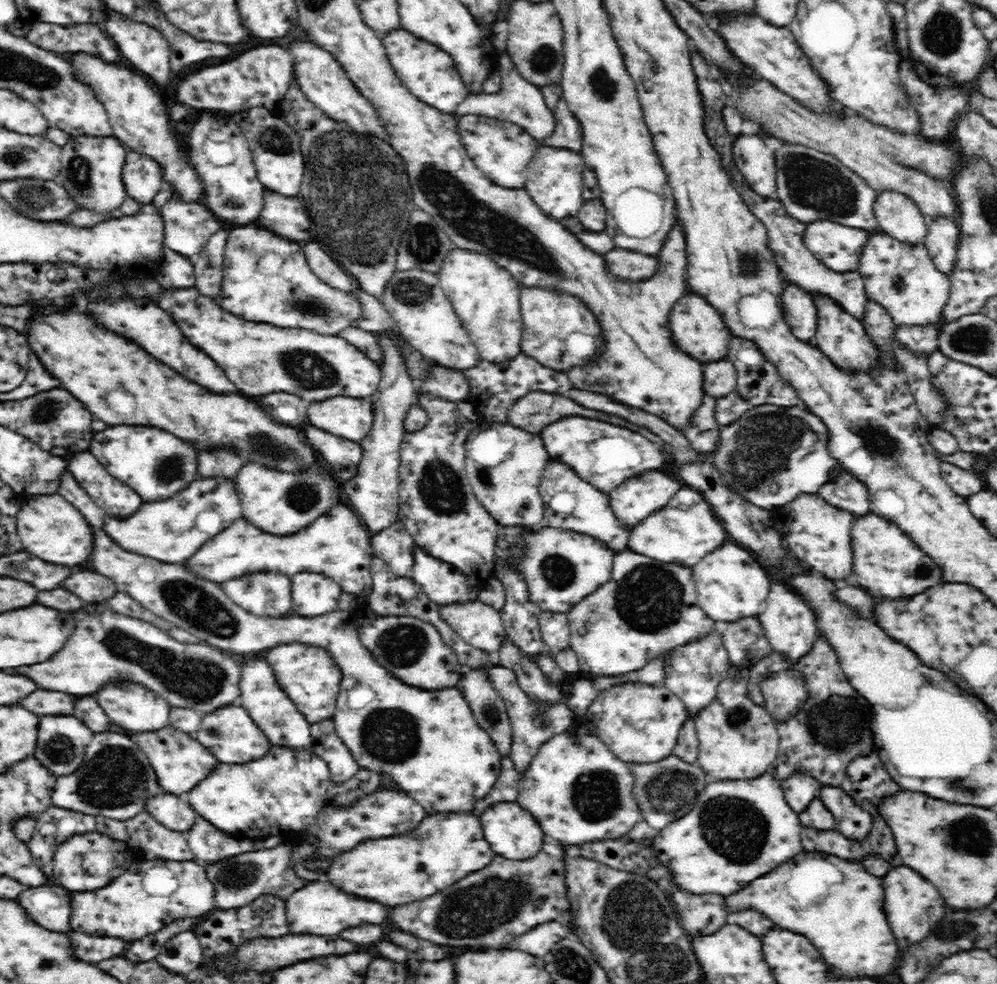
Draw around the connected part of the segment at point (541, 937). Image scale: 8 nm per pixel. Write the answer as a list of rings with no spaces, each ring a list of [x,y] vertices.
[[[547,922],[535,926],[520,938],[514,938],[508,946],[516,946],[520,950],[528,950],[530,954],[543,957],[557,942],[571,937],[571,930],[564,928],[561,922]]]

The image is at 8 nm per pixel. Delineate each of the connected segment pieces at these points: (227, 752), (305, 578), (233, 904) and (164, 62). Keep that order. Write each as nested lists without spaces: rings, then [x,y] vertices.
[[[230,705],[228,708],[218,709],[216,712],[205,715],[204,722],[198,732],[198,740],[204,742],[226,764],[244,764],[266,756],[271,751],[271,740],[256,726],[255,719],[241,705]]]
[[[324,574],[292,576],[292,612],[300,616],[320,616],[338,610],[340,584]]]
[[[283,844],[273,849],[250,851],[232,858],[220,861],[220,864],[205,865],[209,879],[215,884],[216,908],[242,908],[250,905],[260,894],[279,894],[282,896],[284,872],[288,870],[288,852],[290,847]]]
[[[112,14],[104,22],[104,30],[114,38],[114,42],[118,45],[124,58],[132,62],[132,65],[136,68],[152,77],[155,80],[155,85],[166,86],[168,84],[168,74],[170,74],[171,68],[171,46],[168,40],[164,38],[162,32],[158,32],[148,22],[140,20],[136,22],[136,20],[130,20],[126,16],[120,16],[120,14]]]

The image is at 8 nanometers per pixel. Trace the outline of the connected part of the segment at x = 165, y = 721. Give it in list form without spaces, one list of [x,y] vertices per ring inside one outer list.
[[[122,682],[122,688],[108,686],[96,698],[114,724],[126,726],[132,732],[156,732],[170,724],[172,706],[158,694],[144,690],[144,686]]]

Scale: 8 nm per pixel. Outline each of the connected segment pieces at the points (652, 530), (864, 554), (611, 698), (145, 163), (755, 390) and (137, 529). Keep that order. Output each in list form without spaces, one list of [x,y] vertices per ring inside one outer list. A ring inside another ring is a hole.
[[[684,486],[656,514],[650,514],[632,530],[629,550],[656,558],[660,562],[676,562],[682,566],[698,564],[706,554],[714,552],[726,542],[728,534],[719,515],[702,491]]]
[[[862,516],[855,522],[852,534],[854,548],[852,578],[860,586],[866,586],[868,594],[878,598],[909,599],[930,587],[945,582],[942,567],[928,556],[901,528],[878,518],[878,516]]]
[[[626,682],[600,691],[581,718],[624,762],[640,764],[658,762],[672,754],[678,742],[678,732],[688,716],[691,714],[686,705],[665,686]]]
[[[128,150],[122,168],[122,182],[124,192],[138,204],[150,205],[152,198],[160,192],[164,186],[160,182],[160,168],[152,158],[138,154],[134,150]]]
[[[732,335],[726,358],[734,364],[739,374],[735,390],[750,405],[754,407],[762,405],[793,407],[806,404],[806,402],[803,402],[803,398],[799,397],[795,386],[791,385],[790,379],[779,369],[779,364],[772,363],[772,360],[764,355],[763,350],[760,350],[755,340]]]
[[[218,474],[206,480],[191,482],[187,489],[176,493],[176,498],[166,501],[142,503],[142,506],[128,518],[116,520],[116,517],[104,518],[102,528],[122,546],[124,550],[142,556],[156,558],[168,564],[184,564],[188,562],[204,542],[212,540],[220,530],[228,528],[235,520],[242,518],[243,508],[236,488],[235,479]],[[204,512],[216,512],[212,518],[212,526],[208,526],[210,518],[204,518]]]

